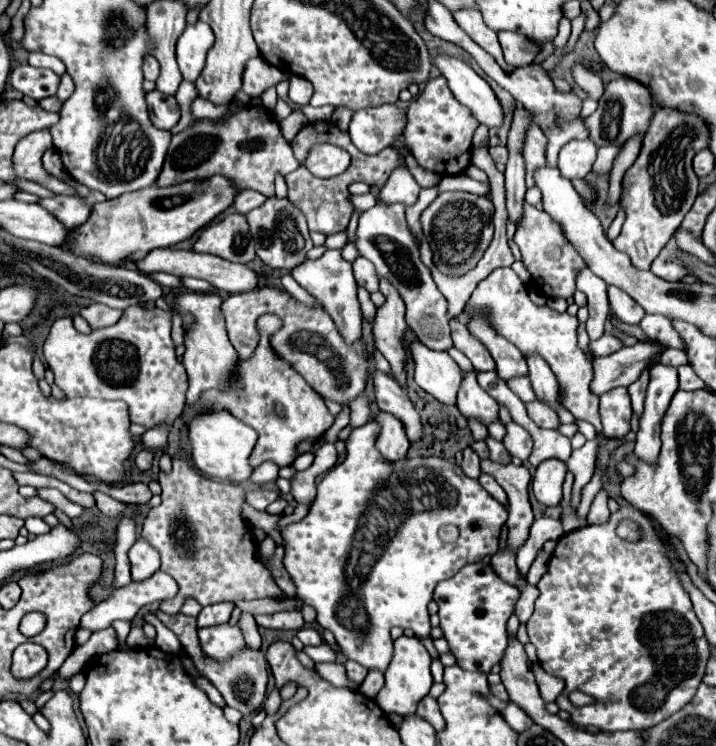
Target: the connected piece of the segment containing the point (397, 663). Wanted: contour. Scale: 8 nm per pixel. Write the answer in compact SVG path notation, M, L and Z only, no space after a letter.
M400 636L394 642L394 656L390 666L386 668L384 676L384 688L378 692L376 702L380 704L380 708L388 714L388 712L396 712L402 716L410 716L416 714L418 702L430 692L432 688L432 674L430 674L430 654L428 650L422 646L422 642L418 638L408 638L408 636Z

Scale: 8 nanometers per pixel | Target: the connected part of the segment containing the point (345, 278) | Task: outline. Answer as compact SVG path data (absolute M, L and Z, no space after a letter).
M326 250L318 260L304 260L300 266L292 268L290 274L304 290L308 290L318 302L324 304L332 320L336 320L340 334L348 342L358 340L362 336L362 312L356 298L356 280L352 274L352 264L342 258L340 250Z

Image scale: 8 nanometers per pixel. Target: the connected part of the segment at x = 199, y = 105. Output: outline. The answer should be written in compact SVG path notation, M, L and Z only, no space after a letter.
M200 97L196 98L191 105L190 111L193 119L218 119L224 115L227 106L225 105L214 105L208 100Z

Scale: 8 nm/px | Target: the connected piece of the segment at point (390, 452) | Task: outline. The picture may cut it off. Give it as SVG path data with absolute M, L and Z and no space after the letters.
M378 412L376 420L380 420L380 428L382 428L376 440L376 448L380 450L380 454L388 462L406 460L410 442L404 436L404 426L400 424L400 420L396 420L394 416L388 416L386 412Z

